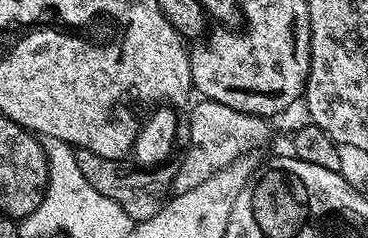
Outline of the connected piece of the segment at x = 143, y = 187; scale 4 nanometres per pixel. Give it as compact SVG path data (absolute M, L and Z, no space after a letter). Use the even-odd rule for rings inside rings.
M82 150L76 151L77 166L81 166L81 175L85 182L97 190L97 194L105 194L105 198L113 198L129 214L133 222L153 218L167 203L171 192L171 183L175 177L176 165L166 162L158 167L140 167L131 162L101 158L101 154L93 154Z

